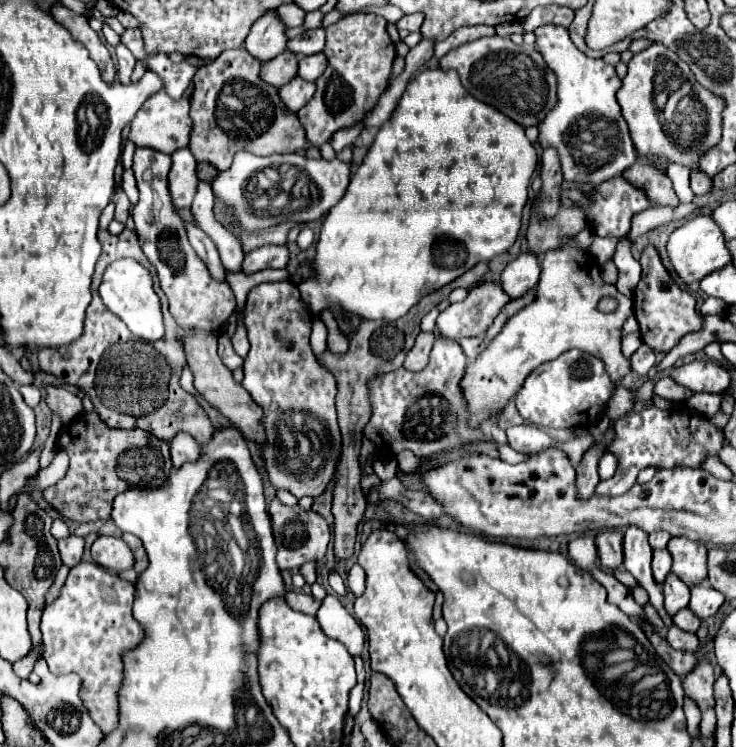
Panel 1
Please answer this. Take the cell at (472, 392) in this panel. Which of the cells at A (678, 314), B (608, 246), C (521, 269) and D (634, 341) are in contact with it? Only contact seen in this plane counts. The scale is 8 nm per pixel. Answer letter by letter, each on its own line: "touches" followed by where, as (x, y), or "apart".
A: touches (632, 305)
B: touches (590, 253)
C: touches (540, 273)
D: touches (621, 351)

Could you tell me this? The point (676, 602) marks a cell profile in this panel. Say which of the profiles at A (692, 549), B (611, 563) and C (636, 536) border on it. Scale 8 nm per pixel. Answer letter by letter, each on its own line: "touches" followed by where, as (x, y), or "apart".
A: touches (680, 578)
B: apart
C: touches (663, 601)

